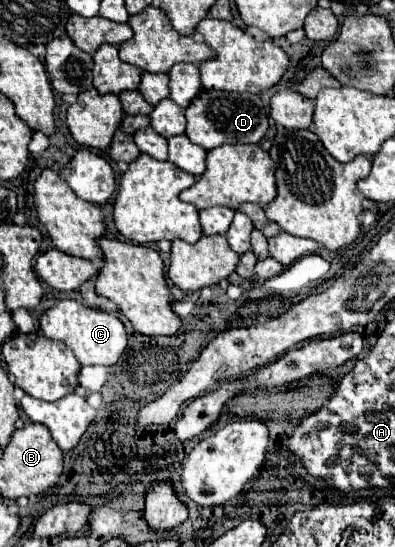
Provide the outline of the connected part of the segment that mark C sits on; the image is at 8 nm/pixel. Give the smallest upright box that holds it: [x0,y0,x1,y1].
[40,299,128,365]

